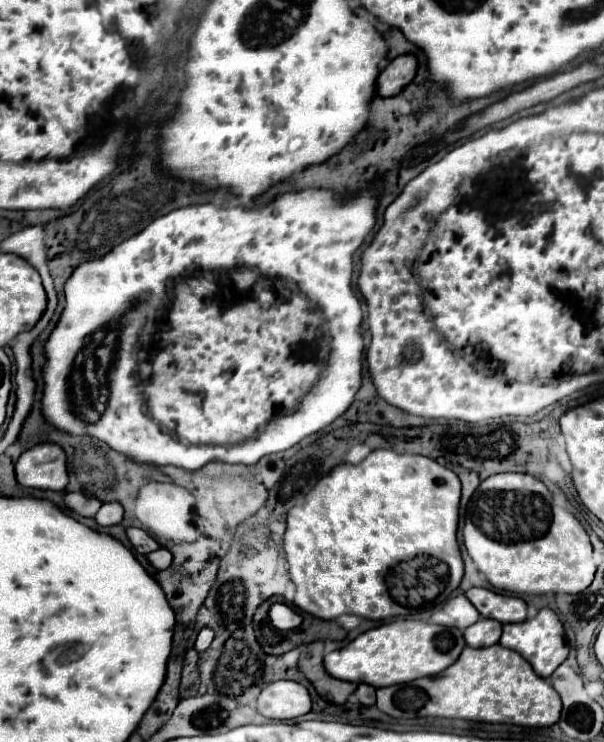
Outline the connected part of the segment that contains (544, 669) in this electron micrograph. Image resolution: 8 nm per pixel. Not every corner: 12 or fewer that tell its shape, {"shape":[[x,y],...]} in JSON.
{"shape":[[542,608],[504,624],[500,644],[548,678],[568,658],[564,626]]}

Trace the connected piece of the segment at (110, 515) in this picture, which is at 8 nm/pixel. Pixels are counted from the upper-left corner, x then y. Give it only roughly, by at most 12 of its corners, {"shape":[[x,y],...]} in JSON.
{"shape":[[102,504],[94,520],[98,526],[122,522],[122,506]]}

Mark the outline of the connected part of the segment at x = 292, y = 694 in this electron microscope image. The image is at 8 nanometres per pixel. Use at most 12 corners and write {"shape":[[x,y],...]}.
{"shape":[[278,680],[262,690],[258,710],[272,720],[308,714],[302,684]]}

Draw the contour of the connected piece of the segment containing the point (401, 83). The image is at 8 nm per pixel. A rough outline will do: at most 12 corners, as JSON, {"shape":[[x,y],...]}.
{"shape":[[398,56],[376,78],[378,96],[396,96],[416,74],[416,58]]}

